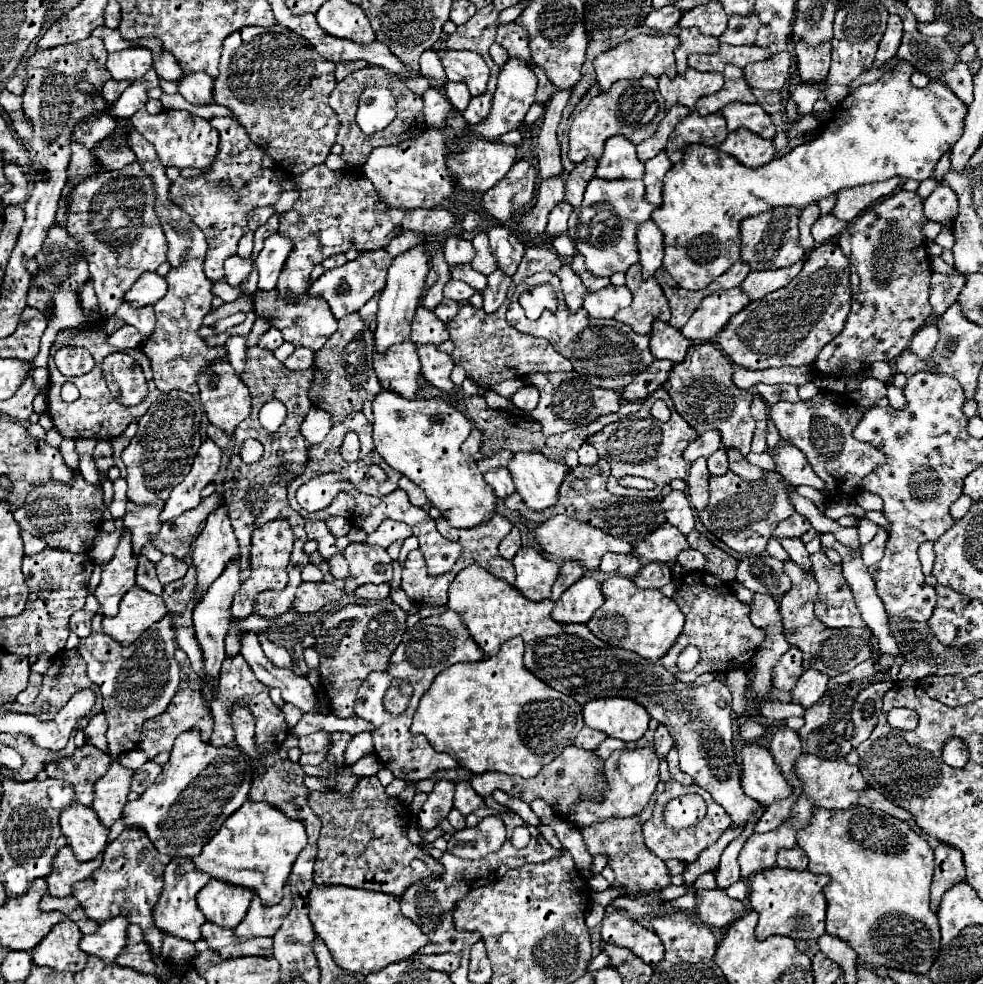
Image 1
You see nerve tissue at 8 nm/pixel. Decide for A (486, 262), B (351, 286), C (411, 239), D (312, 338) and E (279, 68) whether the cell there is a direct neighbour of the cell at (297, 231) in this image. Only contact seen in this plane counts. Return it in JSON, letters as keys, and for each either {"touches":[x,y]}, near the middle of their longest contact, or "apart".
{"A":{"touches":[476,234]},"B":{"touches":[373,249]},"C":{"touches":[404,232]},"D":{"touches":[288,297]},"E":{"touches":[308,168]}}

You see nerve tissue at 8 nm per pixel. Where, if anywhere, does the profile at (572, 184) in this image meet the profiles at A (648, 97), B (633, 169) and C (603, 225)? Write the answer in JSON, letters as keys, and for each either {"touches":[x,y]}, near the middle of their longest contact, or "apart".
{"A":{"touches":[586,158]},"B":{"touches":[595,167]},"C":{"touches":[583,193]}}

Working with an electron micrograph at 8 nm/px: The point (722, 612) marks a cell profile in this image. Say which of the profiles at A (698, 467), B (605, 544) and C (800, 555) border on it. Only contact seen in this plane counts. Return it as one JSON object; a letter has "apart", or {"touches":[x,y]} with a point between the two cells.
{"A":"apart","B":"apart","C":"apart"}

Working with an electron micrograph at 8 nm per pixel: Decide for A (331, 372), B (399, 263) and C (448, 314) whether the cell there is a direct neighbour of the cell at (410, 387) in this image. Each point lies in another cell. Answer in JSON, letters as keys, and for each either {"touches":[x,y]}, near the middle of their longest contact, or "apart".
{"A":{"touches":[375,371]},"B":{"touches":[390,346]},"C":"apart"}

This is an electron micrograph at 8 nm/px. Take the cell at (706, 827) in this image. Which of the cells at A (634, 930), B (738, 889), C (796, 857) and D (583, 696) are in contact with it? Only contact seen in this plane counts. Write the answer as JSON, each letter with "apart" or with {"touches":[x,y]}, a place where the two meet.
{"A":"apart","B":"apart","C":"apart","D":{"touches":[721,806]}}

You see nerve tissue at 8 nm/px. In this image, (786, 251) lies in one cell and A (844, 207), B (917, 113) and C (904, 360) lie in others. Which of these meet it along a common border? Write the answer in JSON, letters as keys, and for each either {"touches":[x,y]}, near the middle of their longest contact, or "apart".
{"A":"apart","B":{"touches":[760,214]},"C":"apart"}

